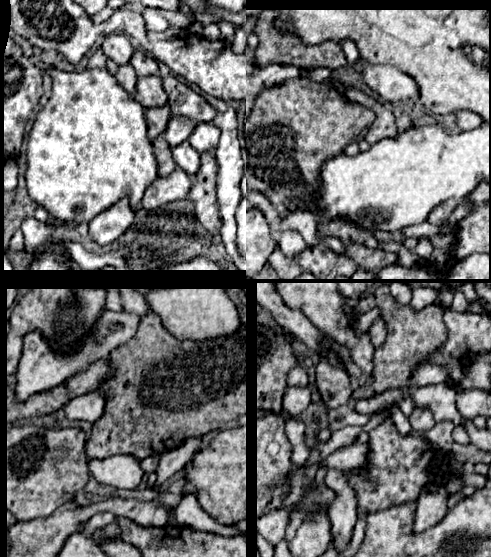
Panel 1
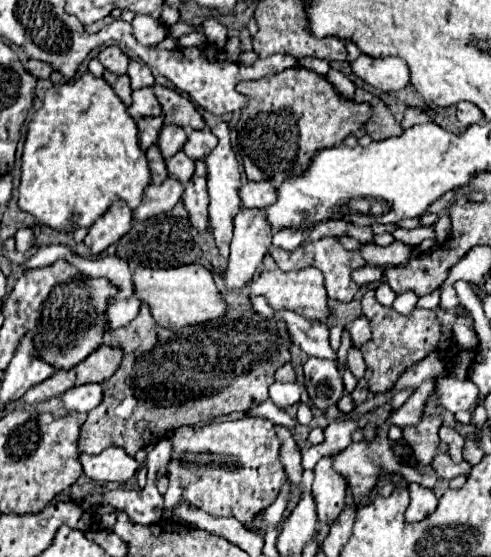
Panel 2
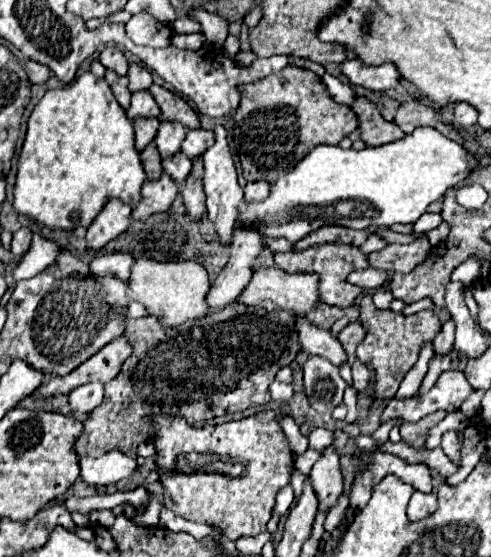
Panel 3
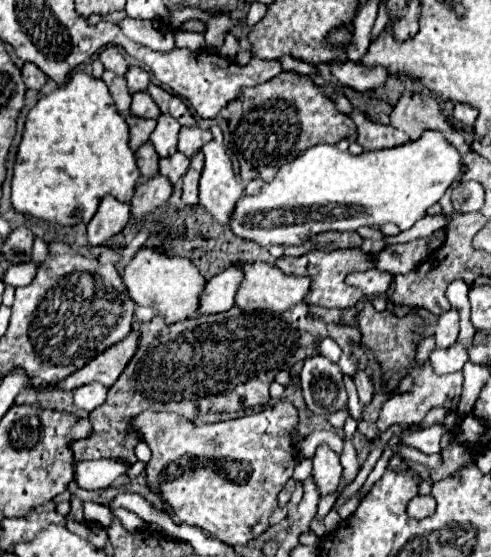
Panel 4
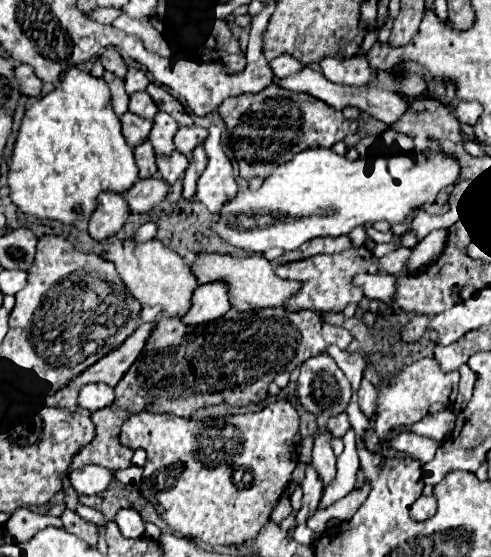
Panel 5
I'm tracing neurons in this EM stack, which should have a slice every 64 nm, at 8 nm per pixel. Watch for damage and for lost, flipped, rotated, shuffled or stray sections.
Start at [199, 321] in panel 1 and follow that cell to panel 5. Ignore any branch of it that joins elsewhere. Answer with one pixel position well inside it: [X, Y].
[157, 277]

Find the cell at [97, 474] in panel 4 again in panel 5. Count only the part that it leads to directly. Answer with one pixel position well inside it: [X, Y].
[93, 479]

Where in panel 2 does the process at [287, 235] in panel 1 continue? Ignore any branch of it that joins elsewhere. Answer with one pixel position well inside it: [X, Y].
[289, 240]

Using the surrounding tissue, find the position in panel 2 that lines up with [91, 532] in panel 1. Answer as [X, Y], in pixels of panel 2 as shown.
[85, 522]

